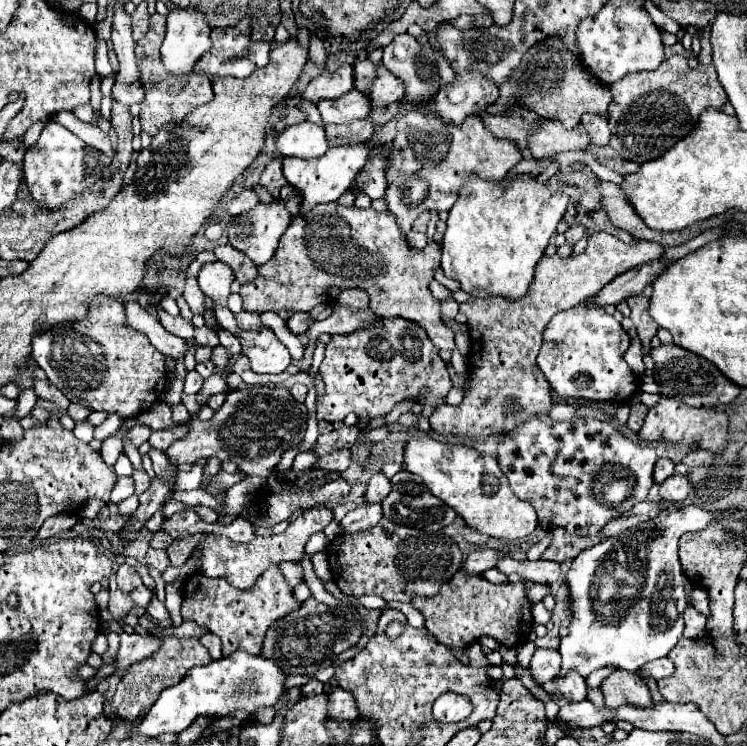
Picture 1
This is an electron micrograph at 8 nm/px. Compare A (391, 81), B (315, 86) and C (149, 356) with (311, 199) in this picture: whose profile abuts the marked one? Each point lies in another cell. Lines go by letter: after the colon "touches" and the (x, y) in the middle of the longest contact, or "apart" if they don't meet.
A: apart
B: apart
C: apart

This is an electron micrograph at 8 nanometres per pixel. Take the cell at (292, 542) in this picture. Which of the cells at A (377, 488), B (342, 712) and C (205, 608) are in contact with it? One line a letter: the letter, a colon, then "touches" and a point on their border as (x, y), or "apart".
A: apart
B: apart
C: touches (231, 583)

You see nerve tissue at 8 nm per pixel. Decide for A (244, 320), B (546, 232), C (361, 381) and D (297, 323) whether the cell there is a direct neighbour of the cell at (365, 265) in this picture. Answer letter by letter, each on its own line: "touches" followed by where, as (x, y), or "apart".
A: touches (252, 311)
B: touches (440, 255)
C: touches (417, 324)
D: touches (297, 313)

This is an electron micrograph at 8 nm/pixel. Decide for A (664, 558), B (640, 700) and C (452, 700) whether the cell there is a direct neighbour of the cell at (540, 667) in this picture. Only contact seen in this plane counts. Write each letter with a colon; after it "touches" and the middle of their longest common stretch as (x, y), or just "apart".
A: touches (560, 661)
B: apart
C: apart

